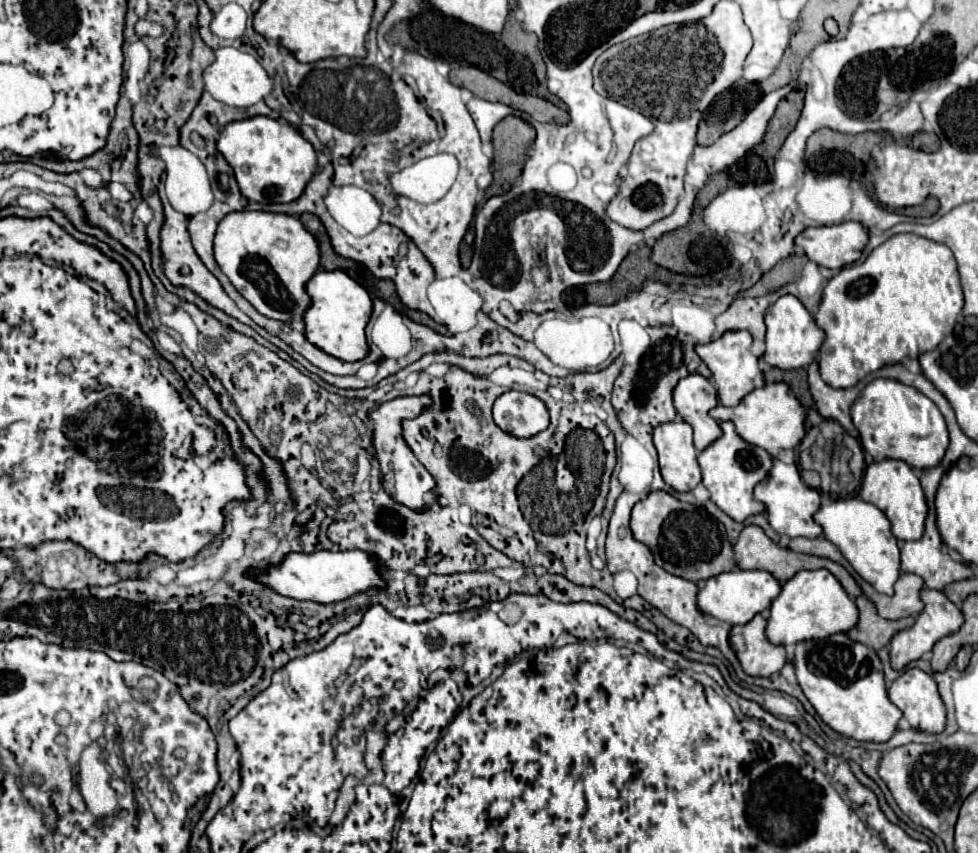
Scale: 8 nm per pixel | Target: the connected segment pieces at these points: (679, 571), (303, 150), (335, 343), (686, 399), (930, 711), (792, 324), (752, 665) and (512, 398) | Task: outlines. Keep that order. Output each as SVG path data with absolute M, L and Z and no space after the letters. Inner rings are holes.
M652 491L632 507L630 529L638 541L650 547L660 567L682 579L700 583L722 571L734 569L730 541L722 533L720 523L708 515L706 509L682 503L666 491Z
M248 117L242 121L228 123L218 137L218 151L232 165L240 193L256 203L290 203L296 201L306 183L320 171L316 149L310 141L302 137L302 133L280 119L272 117ZM248 165L248 173L242 173L240 167Z
M318 271L306 285L312 305L304 315L306 337L310 343L320 347L332 357L342 361L362 361L368 355L368 343L364 329L370 321L372 299L370 293L344 271Z
M690 373L674 387L674 407L682 419L692 425L696 451L706 449L722 435L720 423L710 417L710 409L716 405L716 387L698 373Z
M908 669L890 685L888 697L914 729L924 733L944 731L946 707L932 675L922 669Z
M784 295L780 297L766 313L766 351L762 359L778 369L800 369L808 367L814 361L814 355L818 353L820 345L824 343L824 331L816 325L814 317L808 313L808 309L794 297Z
M756 615L746 625L736 625L730 629L730 647L738 655L742 669L752 677L770 677L788 663L786 649L772 645L766 639L764 629L764 615Z
M506 391L494 403L494 421L496 425L516 437L532 437L548 427L548 409L546 405L522 391Z

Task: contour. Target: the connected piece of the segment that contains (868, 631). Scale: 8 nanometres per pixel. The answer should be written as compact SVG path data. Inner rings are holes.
M860 595L854 599L858 609L860 609L860 621L858 625L848 633L850 639L858 641L858 643L866 643L870 649L882 649L890 643L890 639L904 629L910 629L914 625L914 617L906 617L906 619L882 619L876 611L874 611L874 603L870 603L870 599L866 599L866 595Z

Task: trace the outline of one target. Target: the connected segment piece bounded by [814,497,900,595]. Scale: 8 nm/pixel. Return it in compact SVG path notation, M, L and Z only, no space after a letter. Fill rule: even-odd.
M858 497L838 499L828 505L822 505L814 519L818 525L822 525L826 539L842 551L842 555L850 561L850 565L860 577L864 577L876 591L884 595L894 593L892 587L900 575L900 549L898 539L892 535L890 521L878 507Z

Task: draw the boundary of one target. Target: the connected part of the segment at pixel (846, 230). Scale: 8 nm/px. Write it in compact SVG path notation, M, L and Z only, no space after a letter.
M858 221L808 227L796 237L798 249L802 249L810 261L830 269L842 269L858 261L866 243L868 229Z

